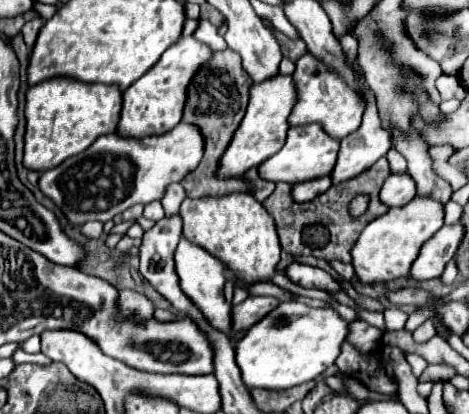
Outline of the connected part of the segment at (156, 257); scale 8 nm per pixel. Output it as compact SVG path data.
M170 217L170 219L160 219L150 231L142 235L142 245L140 245L140 273L144 279L150 281L150 285L164 297L168 299L180 313L186 313L190 319L196 319L200 327L204 327L204 319L200 319L200 311L188 303L186 295L180 291L176 283L176 271L174 271L174 249L178 245L178 239L182 235L182 219L180 217Z

